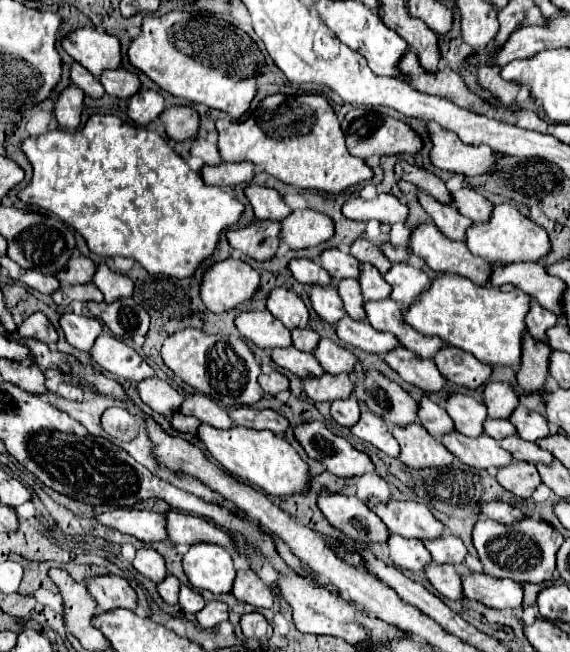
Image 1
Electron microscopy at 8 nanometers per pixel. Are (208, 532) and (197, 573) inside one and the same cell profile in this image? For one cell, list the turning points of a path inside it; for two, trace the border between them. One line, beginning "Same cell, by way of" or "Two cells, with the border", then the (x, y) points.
Two cells, with the border (192, 546), (199, 543), (215, 544), (221, 546), (222, 548), (226, 548), (226, 550), (229, 550), (234, 553)

